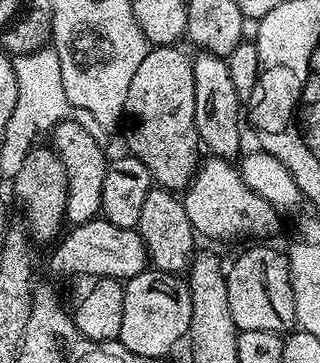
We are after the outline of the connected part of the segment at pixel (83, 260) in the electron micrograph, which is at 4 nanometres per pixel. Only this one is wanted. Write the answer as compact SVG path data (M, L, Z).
M96 218L85 219L88 220L85 224L72 229L69 227L63 233L55 245L57 248L53 250L52 257L48 260L50 271L57 272L60 276L76 276L81 272L84 276L92 276L91 278L109 276L126 282L149 267L150 261L144 239L140 237L136 228L114 226L103 218L92 219Z

